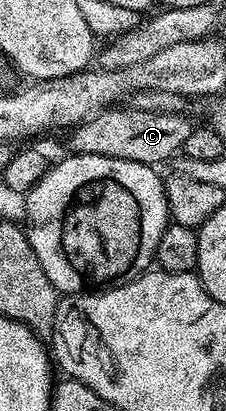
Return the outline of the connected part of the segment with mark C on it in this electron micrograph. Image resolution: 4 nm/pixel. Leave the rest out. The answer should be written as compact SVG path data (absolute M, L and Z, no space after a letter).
M112 106L92 116L70 133L70 151L81 156L97 154L105 158L160 166L182 149L192 127L192 121L187 121L179 112L146 112L130 106Z

